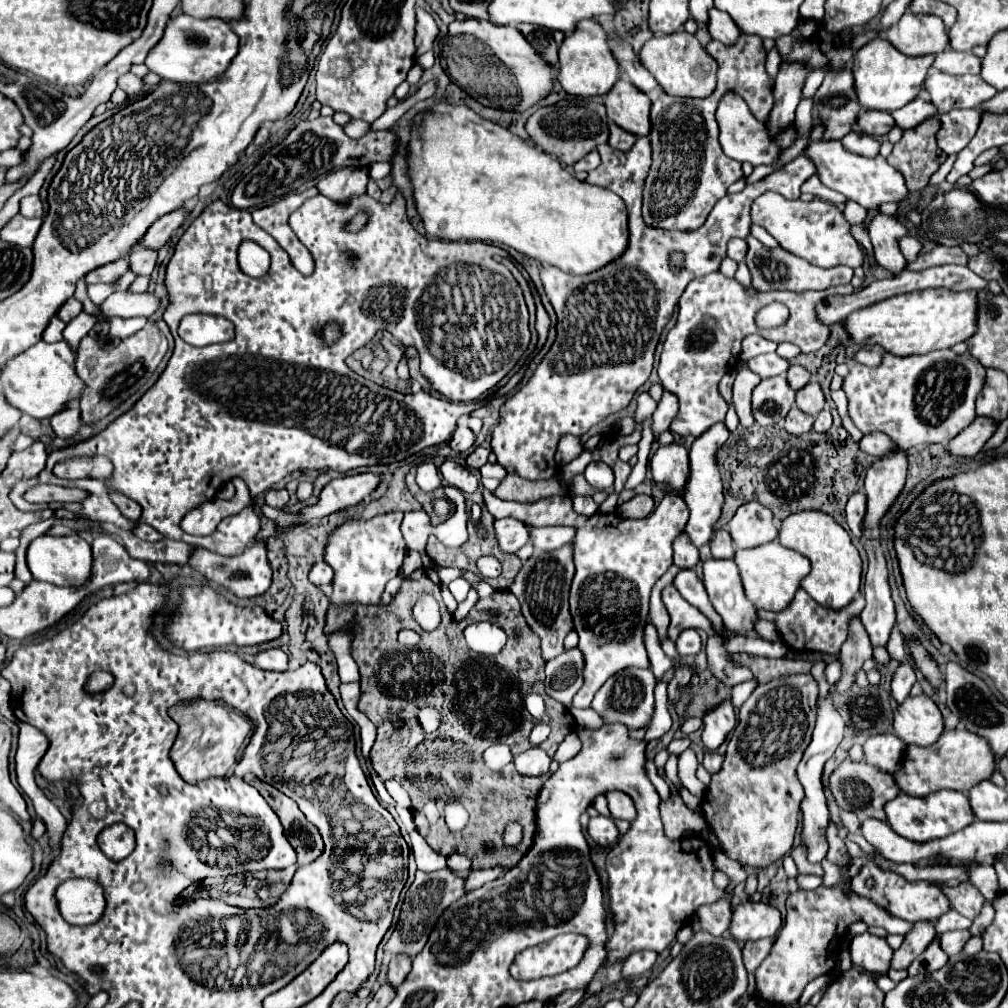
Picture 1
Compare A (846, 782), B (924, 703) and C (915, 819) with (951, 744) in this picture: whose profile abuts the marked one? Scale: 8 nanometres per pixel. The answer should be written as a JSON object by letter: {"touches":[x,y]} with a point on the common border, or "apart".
{"A":{"touches":[897,783]},"B":{"touches":[927,745]},"C":{"touches":[934,791]}}

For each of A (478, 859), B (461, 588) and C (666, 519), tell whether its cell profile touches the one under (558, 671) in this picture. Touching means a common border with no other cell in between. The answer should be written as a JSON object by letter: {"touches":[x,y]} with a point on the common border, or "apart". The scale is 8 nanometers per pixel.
{"A":{"touches":[543,672]},"B":"apart","C":{"touches":[583,674]}}

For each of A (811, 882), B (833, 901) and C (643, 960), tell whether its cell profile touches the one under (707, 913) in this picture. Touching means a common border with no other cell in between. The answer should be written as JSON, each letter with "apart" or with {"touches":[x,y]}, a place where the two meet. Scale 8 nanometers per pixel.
{"A":"apart","B":"apart","C":"apart"}

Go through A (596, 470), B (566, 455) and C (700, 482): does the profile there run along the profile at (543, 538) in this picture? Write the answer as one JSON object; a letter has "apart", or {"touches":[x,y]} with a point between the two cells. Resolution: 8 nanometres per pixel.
{"A":"apart","B":"apart","C":"apart"}

